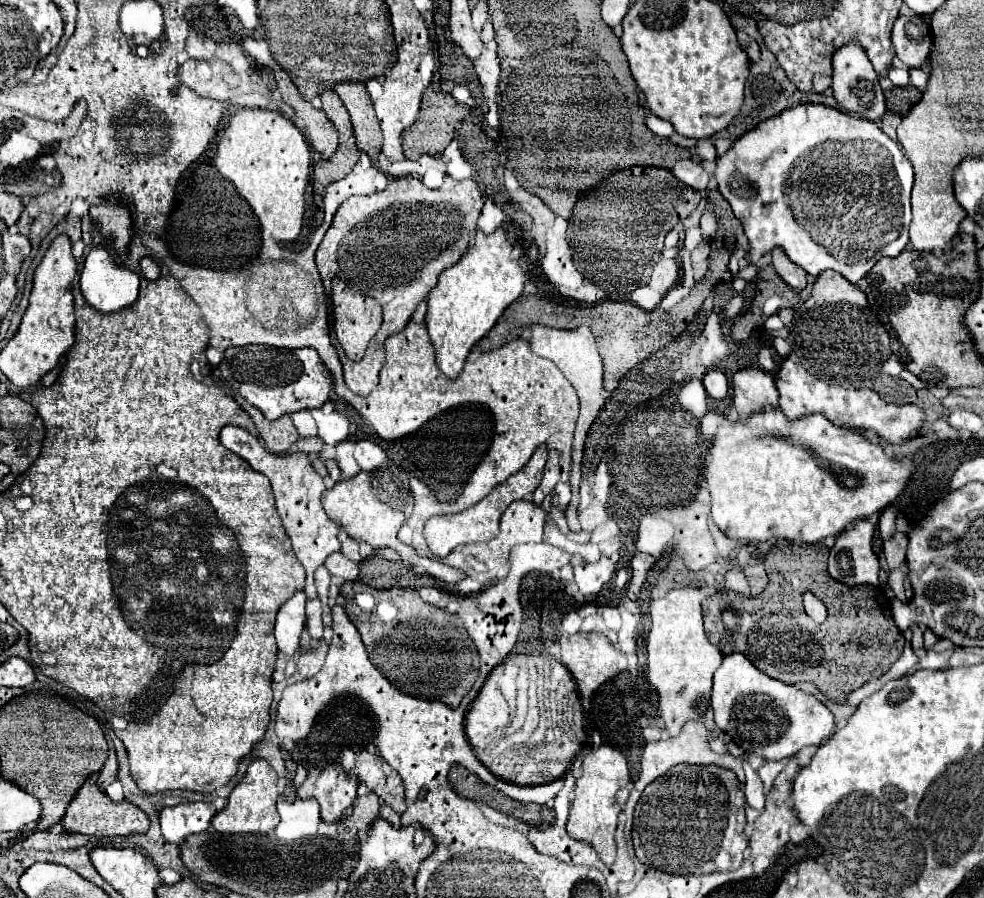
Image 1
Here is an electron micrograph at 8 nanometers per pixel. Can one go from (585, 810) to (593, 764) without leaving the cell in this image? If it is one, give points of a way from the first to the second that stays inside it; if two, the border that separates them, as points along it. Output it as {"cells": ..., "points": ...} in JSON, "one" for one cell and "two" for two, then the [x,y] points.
{"cells":"one","points":[[584,806]]}

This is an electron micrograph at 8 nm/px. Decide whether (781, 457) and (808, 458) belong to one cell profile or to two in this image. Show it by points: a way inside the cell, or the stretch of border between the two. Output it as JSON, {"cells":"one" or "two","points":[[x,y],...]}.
{"cells":"one","points":[[795,454]]}

